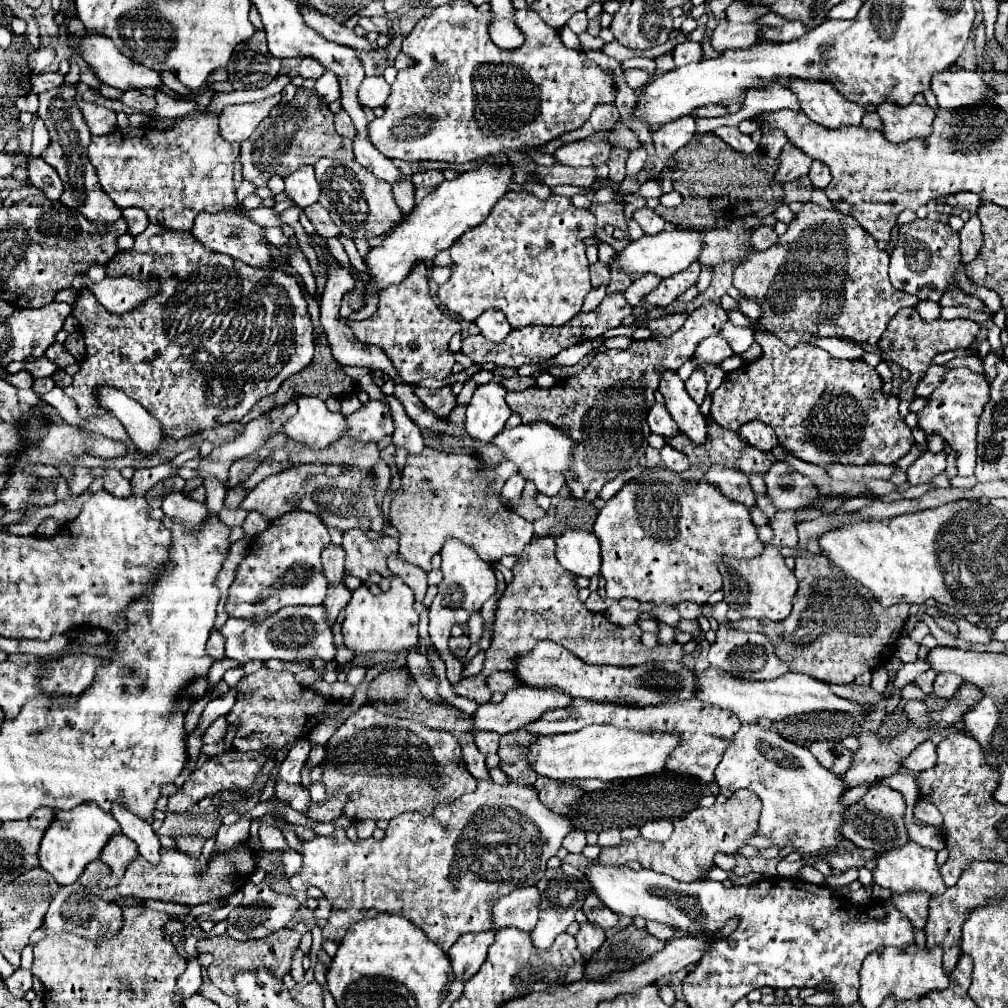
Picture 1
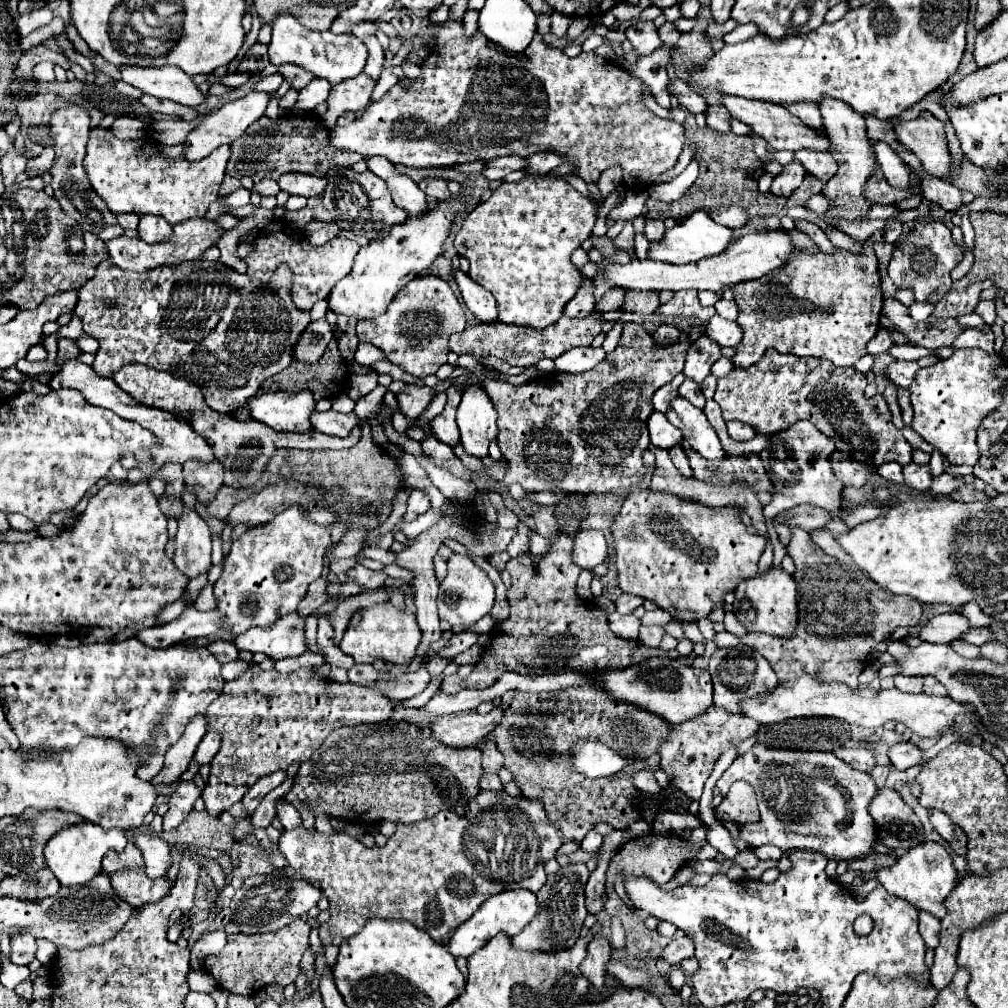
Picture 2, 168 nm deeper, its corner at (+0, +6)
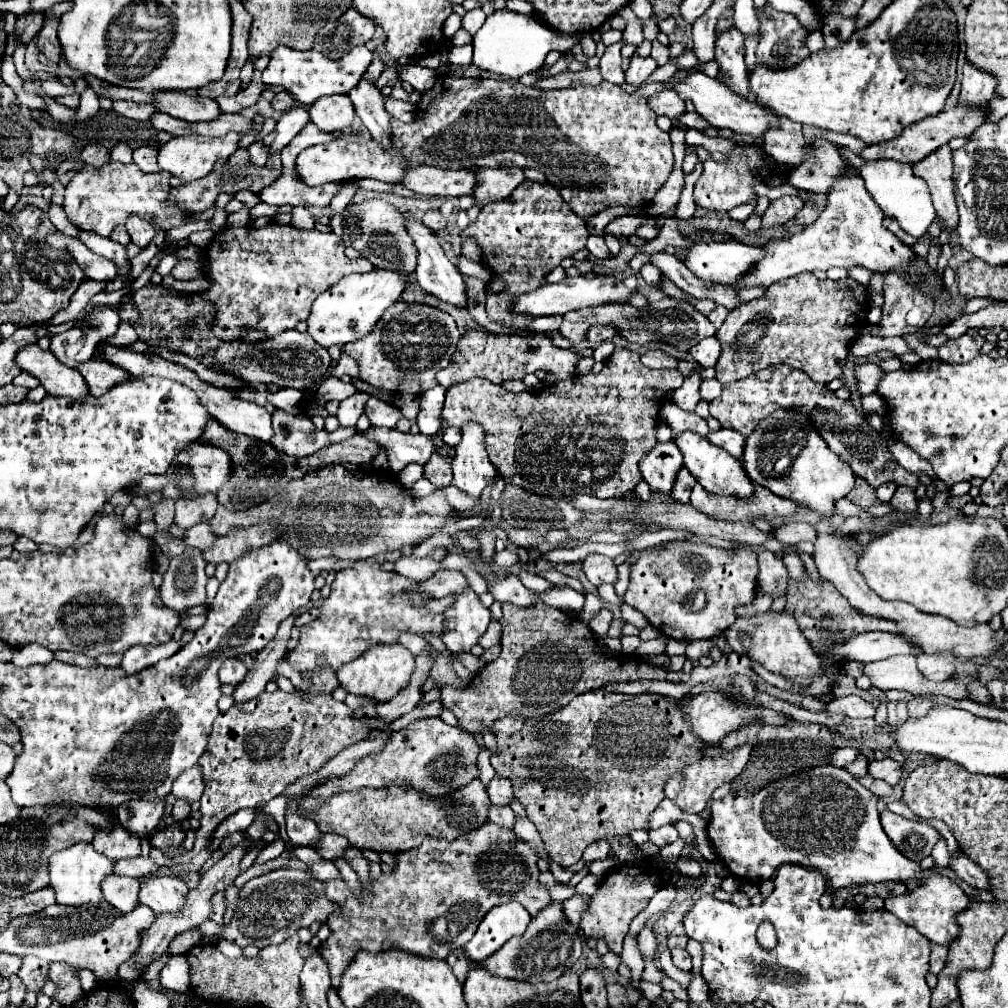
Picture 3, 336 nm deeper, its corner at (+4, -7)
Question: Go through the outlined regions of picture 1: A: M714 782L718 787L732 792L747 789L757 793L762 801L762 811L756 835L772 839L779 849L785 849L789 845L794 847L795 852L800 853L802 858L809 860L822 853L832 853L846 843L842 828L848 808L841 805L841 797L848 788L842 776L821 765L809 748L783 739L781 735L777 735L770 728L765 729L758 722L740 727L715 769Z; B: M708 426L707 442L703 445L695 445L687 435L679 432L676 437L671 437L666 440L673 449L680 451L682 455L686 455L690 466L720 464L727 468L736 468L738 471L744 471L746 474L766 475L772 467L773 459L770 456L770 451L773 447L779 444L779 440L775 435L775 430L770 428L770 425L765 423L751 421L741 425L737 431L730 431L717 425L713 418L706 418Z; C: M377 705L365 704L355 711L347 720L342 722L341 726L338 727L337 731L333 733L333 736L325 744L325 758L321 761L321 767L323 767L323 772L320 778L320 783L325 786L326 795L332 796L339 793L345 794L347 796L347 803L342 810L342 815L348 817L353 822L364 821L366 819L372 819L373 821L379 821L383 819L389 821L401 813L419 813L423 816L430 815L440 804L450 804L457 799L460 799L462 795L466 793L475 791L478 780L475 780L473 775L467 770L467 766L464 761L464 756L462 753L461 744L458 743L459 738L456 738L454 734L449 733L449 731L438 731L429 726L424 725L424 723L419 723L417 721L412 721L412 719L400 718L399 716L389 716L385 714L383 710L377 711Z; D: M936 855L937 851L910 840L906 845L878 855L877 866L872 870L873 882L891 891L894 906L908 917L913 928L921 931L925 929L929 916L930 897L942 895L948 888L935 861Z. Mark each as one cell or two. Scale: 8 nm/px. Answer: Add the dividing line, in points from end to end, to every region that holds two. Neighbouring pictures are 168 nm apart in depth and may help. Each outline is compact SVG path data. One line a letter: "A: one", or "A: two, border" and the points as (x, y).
A: one
B: two, border (736, 431), (735, 433), (742, 440), (760, 450), (769, 452)
C: one
D: two, border (893, 896), (895, 894), (917, 891), (924, 891), (930, 896)

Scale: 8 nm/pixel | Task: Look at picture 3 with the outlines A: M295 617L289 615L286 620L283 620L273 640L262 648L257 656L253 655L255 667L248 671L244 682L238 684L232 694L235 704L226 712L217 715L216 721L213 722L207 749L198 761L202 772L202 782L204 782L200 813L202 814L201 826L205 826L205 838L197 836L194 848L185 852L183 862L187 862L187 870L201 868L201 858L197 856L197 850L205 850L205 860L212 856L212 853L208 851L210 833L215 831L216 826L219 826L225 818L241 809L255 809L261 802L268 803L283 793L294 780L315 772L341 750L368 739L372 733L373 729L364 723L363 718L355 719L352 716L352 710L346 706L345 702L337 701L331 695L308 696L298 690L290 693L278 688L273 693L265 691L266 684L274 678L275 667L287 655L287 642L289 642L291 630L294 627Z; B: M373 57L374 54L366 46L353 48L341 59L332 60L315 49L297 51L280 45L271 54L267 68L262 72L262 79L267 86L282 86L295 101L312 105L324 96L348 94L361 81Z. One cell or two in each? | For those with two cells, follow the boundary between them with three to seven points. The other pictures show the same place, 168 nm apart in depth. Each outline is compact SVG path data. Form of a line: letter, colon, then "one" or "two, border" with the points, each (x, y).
A: two, border (264, 691), (246, 701), (235, 704)
B: one

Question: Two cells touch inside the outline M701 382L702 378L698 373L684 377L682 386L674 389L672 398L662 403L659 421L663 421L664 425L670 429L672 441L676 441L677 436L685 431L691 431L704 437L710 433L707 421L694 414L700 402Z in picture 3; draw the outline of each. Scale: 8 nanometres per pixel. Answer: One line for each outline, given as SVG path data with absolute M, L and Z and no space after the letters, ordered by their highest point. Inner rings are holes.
M698 373L684 377L680 388L674 389L670 401L676 406L680 406L686 413L694 413L697 404L700 402L699 388L702 378Z
M670 400L663 401L659 421L663 421L664 425L670 429L672 441L676 441L677 436L685 431L691 431L704 437L710 433L704 418L700 418L694 413L684 412L680 406L674 405Z

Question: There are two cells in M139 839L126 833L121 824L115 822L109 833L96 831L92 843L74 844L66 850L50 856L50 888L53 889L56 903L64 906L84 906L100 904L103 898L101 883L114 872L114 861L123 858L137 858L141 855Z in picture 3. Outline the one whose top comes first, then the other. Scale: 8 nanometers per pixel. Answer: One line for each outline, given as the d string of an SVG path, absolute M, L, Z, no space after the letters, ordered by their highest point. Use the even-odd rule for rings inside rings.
M117 822L109 833L97 830L92 840L92 846L97 853L101 853L113 861L140 856L141 845L139 843L139 839L126 833L125 828Z
M81 842L57 851L49 860L50 888L54 891L56 903L64 906L100 904L104 900L101 883L114 872L113 866L114 861L97 853L92 843Z

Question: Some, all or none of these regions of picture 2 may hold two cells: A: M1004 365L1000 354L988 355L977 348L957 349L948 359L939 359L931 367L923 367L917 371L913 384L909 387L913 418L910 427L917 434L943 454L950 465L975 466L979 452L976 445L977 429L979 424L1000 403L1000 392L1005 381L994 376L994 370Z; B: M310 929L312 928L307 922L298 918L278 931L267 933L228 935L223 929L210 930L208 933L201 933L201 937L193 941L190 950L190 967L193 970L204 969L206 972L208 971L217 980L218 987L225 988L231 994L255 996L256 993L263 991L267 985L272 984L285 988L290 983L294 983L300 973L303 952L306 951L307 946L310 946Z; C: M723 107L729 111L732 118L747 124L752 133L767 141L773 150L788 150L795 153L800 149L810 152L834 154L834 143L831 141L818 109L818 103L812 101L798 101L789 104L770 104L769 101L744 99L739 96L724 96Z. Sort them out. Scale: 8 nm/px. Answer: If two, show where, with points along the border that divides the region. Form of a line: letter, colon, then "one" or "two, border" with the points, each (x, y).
A: one
B: two, border (228, 935), (224, 946), (215, 954), (210, 954), (204, 959), (204, 968)
C: two, border (784, 104), (792, 114), (798, 116), (806, 124), (814, 128), (823, 128)

